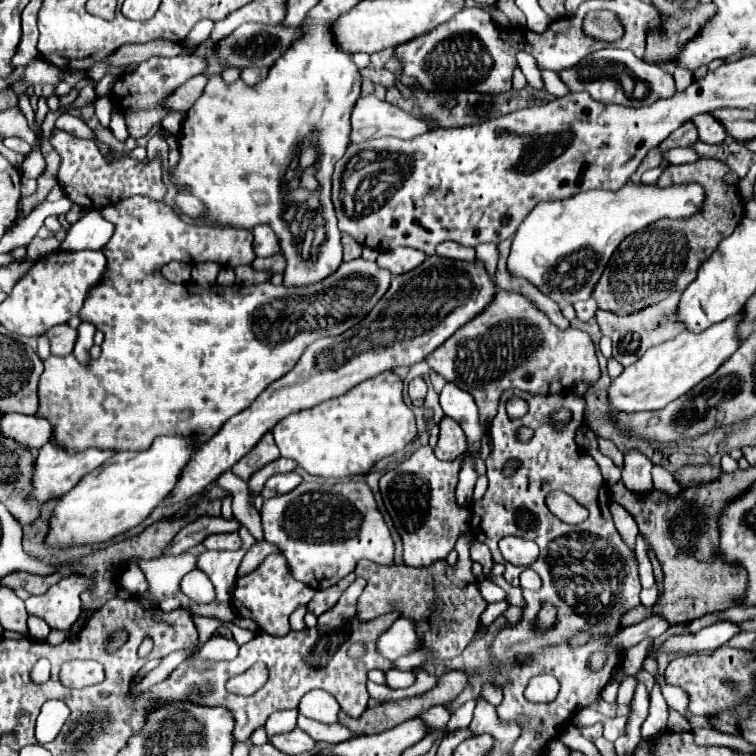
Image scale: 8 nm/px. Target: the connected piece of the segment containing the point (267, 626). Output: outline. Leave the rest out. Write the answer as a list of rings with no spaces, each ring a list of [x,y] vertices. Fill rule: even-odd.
[[[276,553],[276,555],[268,555],[254,571],[236,579],[232,605],[236,607],[238,615],[246,615],[262,631],[282,637],[282,635],[288,635],[290,631],[290,625],[288,625],[290,613],[296,611],[298,607],[304,607],[312,599],[312,595],[314,595],[314,589],[290,577],[286,569],[286,559],[280,553]]]

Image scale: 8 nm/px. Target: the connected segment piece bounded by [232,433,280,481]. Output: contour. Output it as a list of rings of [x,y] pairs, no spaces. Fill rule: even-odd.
[[[266,433],[266,435],[256,443],[256,447],[254,447],[248,455],[244,455],[244,457],[232,467],[232,473],[234,473],[236,477],[240,477],[242,481],[248,481],[254,471],[262,469],[266,463],[276,461],[278,457],[280,457],[280,451],[278,451],[278,447],[276,447],[276,443],[274,443],[274,437],[272,437],[272,433]]]

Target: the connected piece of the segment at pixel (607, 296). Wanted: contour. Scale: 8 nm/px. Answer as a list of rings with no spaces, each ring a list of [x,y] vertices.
[[[700,159],[692,165],[668,165],[664,169],[656,181],[658,187],[700,183],[706,189],[706,203],[690,219],[660,219],[620,243],[592,293],[602,311],[632,315],[634,311],[660,303],[674,291],[684,291],[692,283],[696,269],[716,251],[722,239],[732,235],[744,217],[744,201],[738,197],[738,189],[724,181],[726,173],[730,173],[730,167],[718,163],[718,159]]]

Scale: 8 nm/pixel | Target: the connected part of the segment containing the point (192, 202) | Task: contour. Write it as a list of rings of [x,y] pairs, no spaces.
[[[184,193],[176,195],[176,207],[178,207],[180,213],[192,215],[192,219],[202,215],[202,211],[206,209],[206,207],[202,207],[200,199],[194,199],[194,195],[184,195]]]

